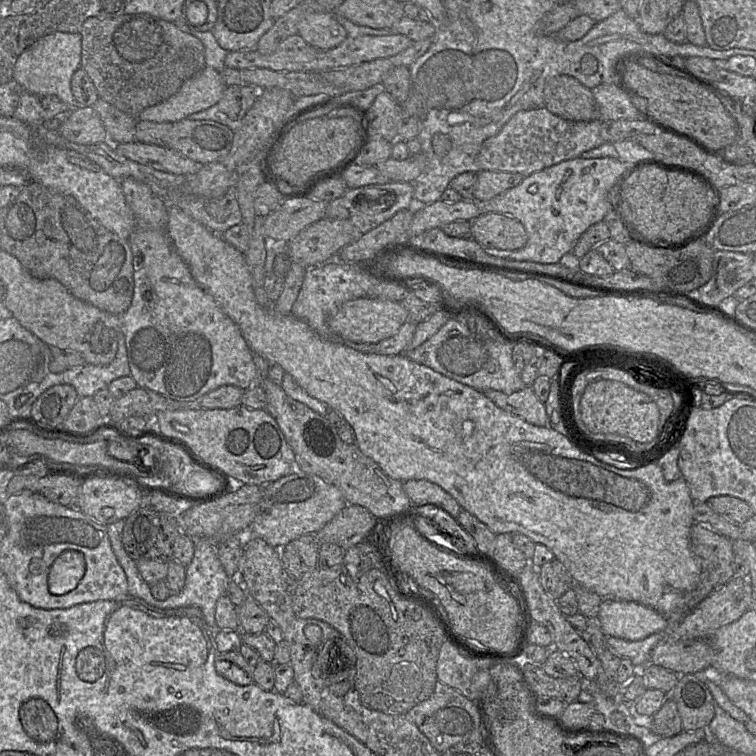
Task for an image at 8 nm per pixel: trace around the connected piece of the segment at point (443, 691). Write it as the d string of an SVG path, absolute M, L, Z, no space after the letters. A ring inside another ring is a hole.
M439 680L433 694L410 709L406 715L440 753L455 745L482 743L483 746L488 746L479 704Z

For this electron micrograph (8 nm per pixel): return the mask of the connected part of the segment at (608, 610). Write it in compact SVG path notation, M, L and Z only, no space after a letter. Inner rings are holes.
M602 600L599 606L597 624L606 636L626 640L642 640L657 632L668 631L668 620L654 609L636 602Z

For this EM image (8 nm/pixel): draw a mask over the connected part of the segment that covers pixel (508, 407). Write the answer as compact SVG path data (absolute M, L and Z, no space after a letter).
M525 387L512 394L497 390L485 390L483 393L499 408L511 412L526 422L535 426L549 427L545 405L536 396L532 387Z

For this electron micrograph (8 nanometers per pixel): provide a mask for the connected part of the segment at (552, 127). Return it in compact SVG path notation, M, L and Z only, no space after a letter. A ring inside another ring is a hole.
M545 107L518 111L503 126L498 134L486 139L476 157L480 170L520 173L528 176L562 161L580 157L588 150L605 143L601 136L602 121L572 121L551 113Z

